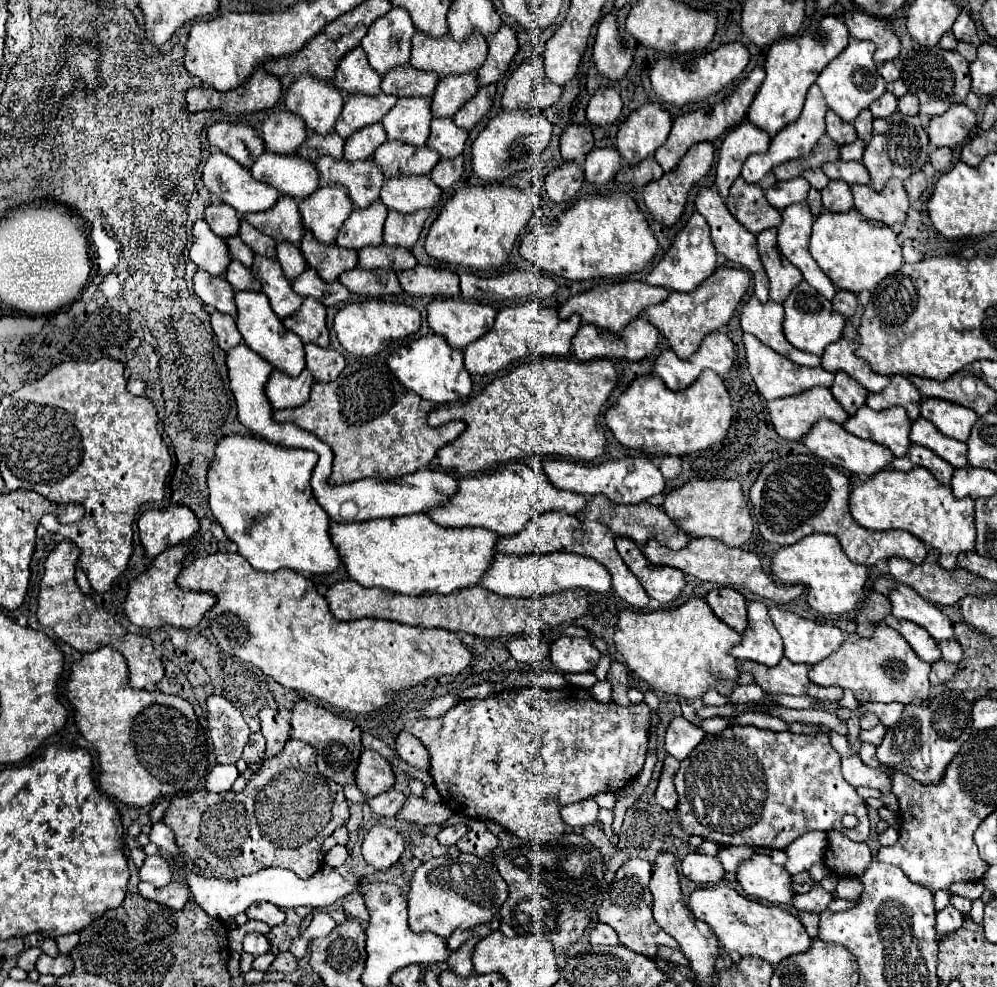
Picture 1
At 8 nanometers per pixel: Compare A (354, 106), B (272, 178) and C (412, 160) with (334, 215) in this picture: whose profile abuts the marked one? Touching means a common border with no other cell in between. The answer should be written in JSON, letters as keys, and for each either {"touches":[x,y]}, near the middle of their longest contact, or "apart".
{"A":"apart","B":{"touches":[312,193]},"C":"apart"}

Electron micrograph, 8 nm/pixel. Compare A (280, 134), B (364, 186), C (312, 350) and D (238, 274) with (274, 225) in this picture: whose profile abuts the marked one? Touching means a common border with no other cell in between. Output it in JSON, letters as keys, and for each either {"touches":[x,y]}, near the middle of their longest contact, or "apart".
{"A":"apart","B":"apart","C":"apart","D":"apart"}

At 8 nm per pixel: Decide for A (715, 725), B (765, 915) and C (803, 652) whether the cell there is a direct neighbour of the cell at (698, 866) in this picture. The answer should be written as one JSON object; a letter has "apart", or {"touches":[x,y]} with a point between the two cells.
{"A":"apart","B":{"touches":[712,884]},"C":"apart"}

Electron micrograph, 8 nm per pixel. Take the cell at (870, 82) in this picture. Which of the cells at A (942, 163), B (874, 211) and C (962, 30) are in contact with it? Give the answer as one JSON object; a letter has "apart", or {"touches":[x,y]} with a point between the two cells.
{"A":"apart","B":"apart","C":"apart"}

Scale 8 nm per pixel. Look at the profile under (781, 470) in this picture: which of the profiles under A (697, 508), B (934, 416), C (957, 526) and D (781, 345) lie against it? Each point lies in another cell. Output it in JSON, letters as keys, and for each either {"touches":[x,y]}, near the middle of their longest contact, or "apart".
{"A":{"touches":[752,515]},"B":"apart","C":{"touches":[880,530]},"D":"apart"}

